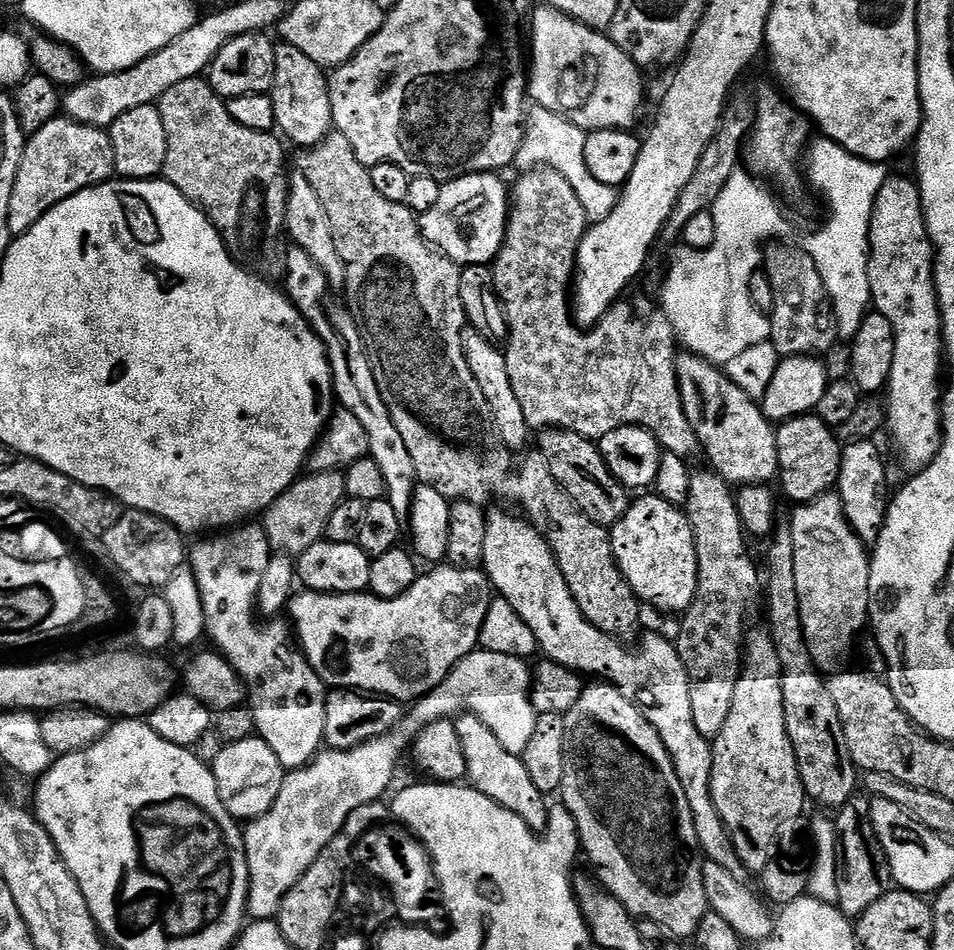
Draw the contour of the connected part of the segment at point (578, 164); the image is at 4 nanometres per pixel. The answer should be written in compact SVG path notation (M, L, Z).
M533 107L527 113L524 126L524 141L518 150L515 163L521 164L521 169L531 170L537 166L553 168L574 186L574 194L578 194L578 202L582 202L582 210L586 210L586 218L589 222L595 222L606 218L610 210L614 210L618 199L617 189L606 186L590 174L586 166L586 154L584 153L585 131L574 126L566 118L554 114L545 108Z

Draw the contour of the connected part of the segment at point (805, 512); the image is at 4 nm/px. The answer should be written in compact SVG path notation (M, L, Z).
M835 491L825 492L823 496L814 498L808 504L801 504L793 507L790 512L792 518L792 533L794 534L794 586L798 586L798 610L802 618L802 630L806 634L806 642L810 646L810 654L814 658L816 667L824 674L835 674L845 667L848 655L852 652L852 647L856 644L856 639L860 636L860 631L866 628L870 617L868 614L868 583L870 582L870 552L864 543L856 537L854 530L848 525L846 514L842 510L842 502Z

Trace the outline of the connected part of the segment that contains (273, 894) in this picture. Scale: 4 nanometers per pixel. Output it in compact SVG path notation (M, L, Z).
M483 650L471 652L433 692L415 701L411 705L412 713L409 716L407 713L391 732L350 750L325 747L306 766L291 769L284 777L282 790L278 790L278 798L274 798L274 806L257 820L247 821L243 829L248 855L247 915L258 921L272 920L280 913L282 898L314 866L318 854L330 846L346 818L358 806L366 806L385 795L383 792L391 786L400 759L430 722L452 720L469 712L494 730L494 738L510 754L523 757L534 735L538 715L530 695L532 672L524 664L527 663L518 656Z

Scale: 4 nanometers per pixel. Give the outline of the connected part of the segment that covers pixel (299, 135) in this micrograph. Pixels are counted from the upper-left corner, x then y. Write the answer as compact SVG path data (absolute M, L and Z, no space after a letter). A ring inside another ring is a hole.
M283 42L276 44L276 65L270 95L274 102L276 128L289 145L297 144L295 147L300 150L312 148L333 131L328 76L325 69L310 62L302 50Z

